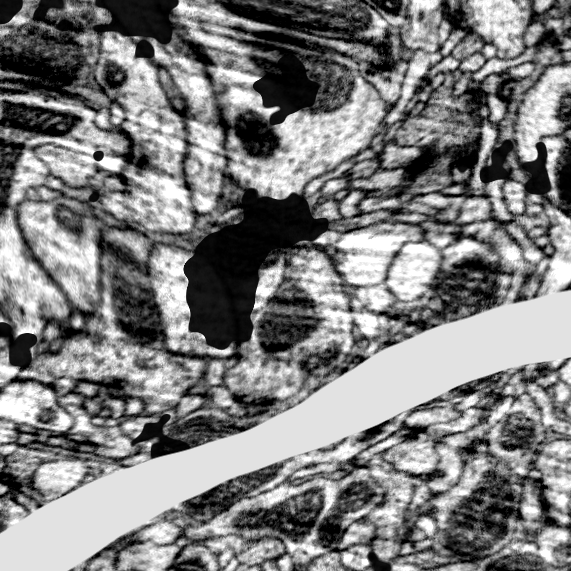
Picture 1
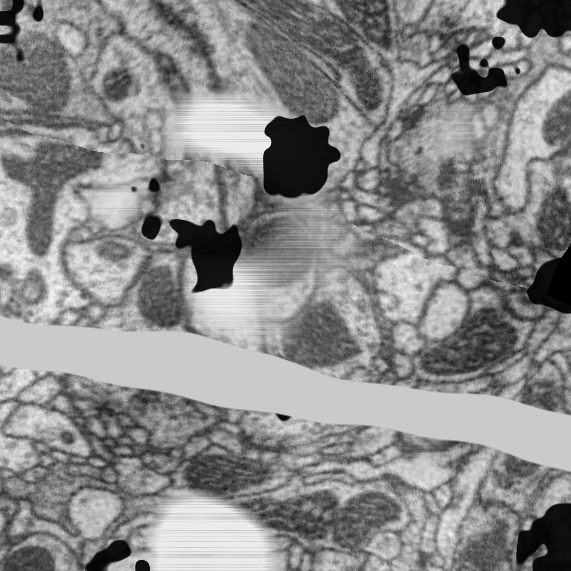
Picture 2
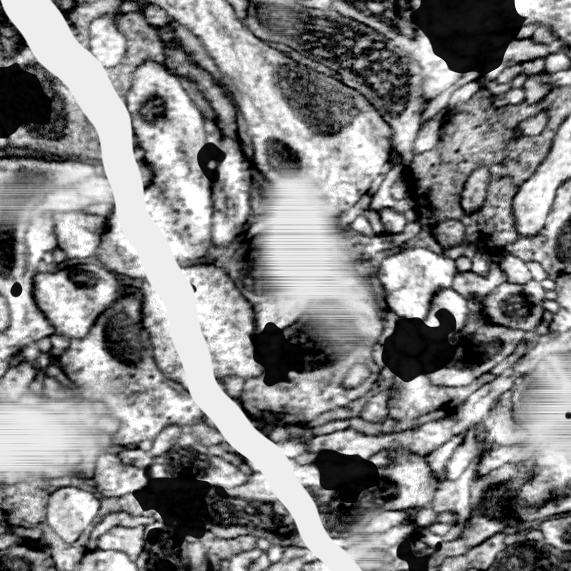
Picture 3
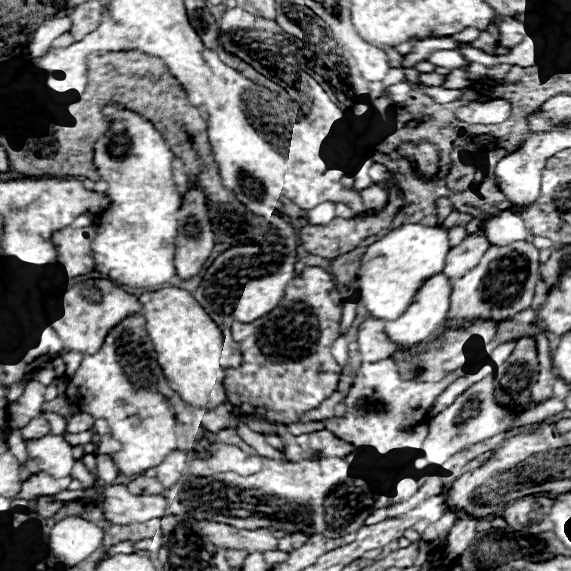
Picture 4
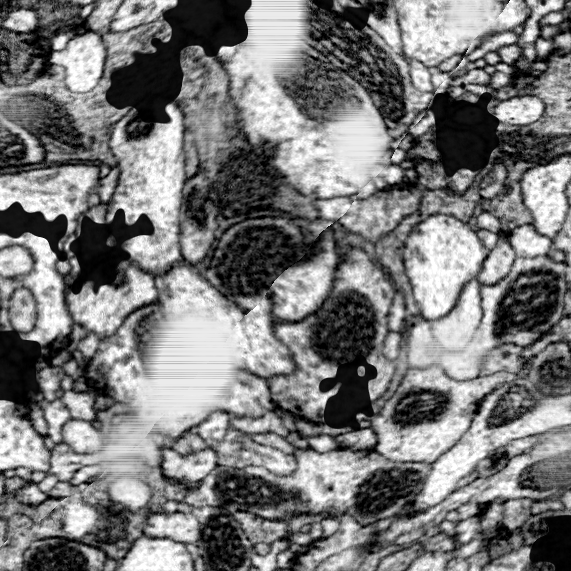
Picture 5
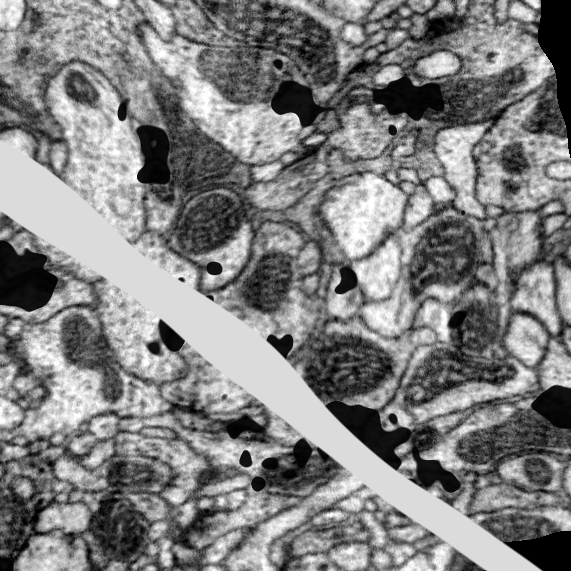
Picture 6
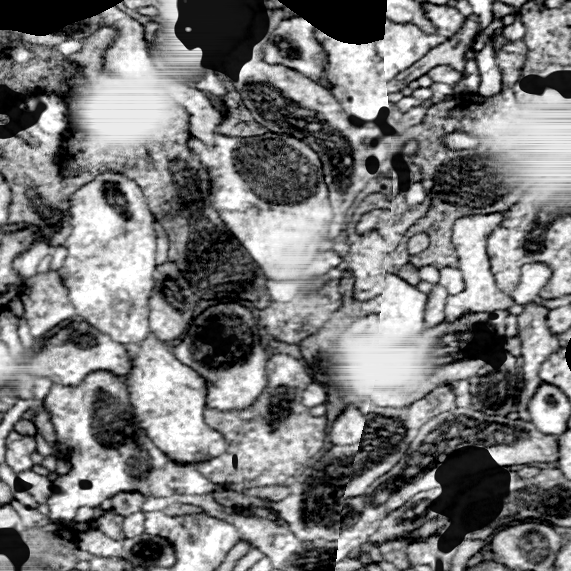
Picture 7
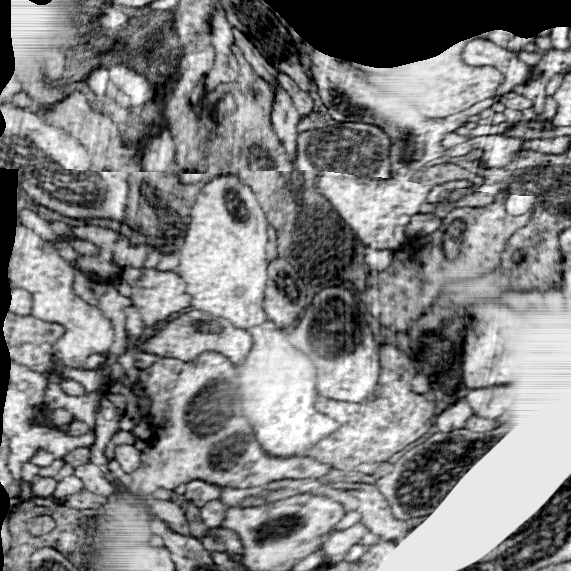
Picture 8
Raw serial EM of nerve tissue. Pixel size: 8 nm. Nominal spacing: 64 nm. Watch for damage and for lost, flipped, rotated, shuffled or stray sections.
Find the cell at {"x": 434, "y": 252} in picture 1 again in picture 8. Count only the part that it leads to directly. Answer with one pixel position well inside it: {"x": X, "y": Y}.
{"x": 493, "y": 402}

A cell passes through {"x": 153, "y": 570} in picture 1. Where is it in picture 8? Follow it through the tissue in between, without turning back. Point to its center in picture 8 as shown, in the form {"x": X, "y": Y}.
{"x": 158, "y": 563}

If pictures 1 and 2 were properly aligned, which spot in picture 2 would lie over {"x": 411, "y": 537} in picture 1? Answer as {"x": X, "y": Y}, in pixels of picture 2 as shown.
{"x": 429, "y": 562}

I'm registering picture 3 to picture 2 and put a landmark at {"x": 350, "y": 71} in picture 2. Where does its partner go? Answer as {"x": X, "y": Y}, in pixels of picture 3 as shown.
{"x": 365, "y": 68}

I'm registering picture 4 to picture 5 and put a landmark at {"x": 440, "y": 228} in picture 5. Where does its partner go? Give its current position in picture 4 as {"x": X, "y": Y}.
{"x": 406, "y": 239}

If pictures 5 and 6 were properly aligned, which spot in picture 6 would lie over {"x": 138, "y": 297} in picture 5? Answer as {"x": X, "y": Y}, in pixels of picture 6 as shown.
{"x": 69, "y": 297}

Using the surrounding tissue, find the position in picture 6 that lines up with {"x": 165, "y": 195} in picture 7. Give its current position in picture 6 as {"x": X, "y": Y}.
{"x": 140, "y": 100}

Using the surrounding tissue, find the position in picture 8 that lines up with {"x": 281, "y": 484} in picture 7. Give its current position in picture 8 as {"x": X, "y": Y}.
{"x": 387, "y": 461}

